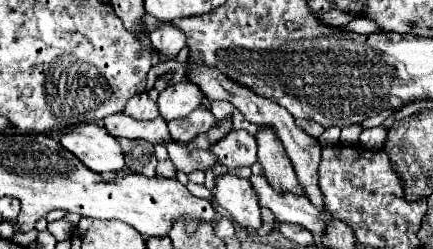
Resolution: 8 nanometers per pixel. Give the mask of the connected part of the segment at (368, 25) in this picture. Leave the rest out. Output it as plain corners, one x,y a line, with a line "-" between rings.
353,19
347,25
341,25
343,31
351,31
351,33
377,33
377,25
367,21
367,19

